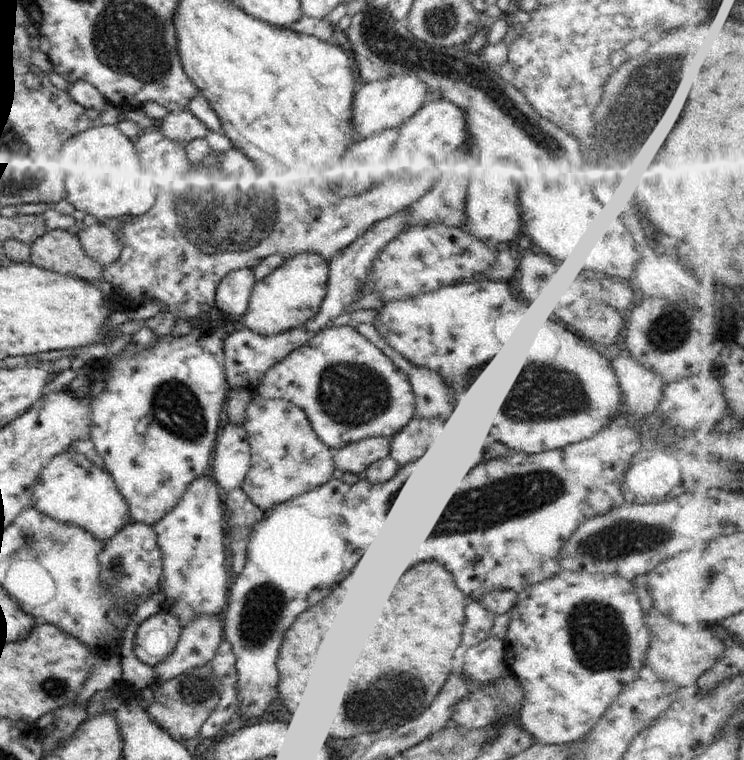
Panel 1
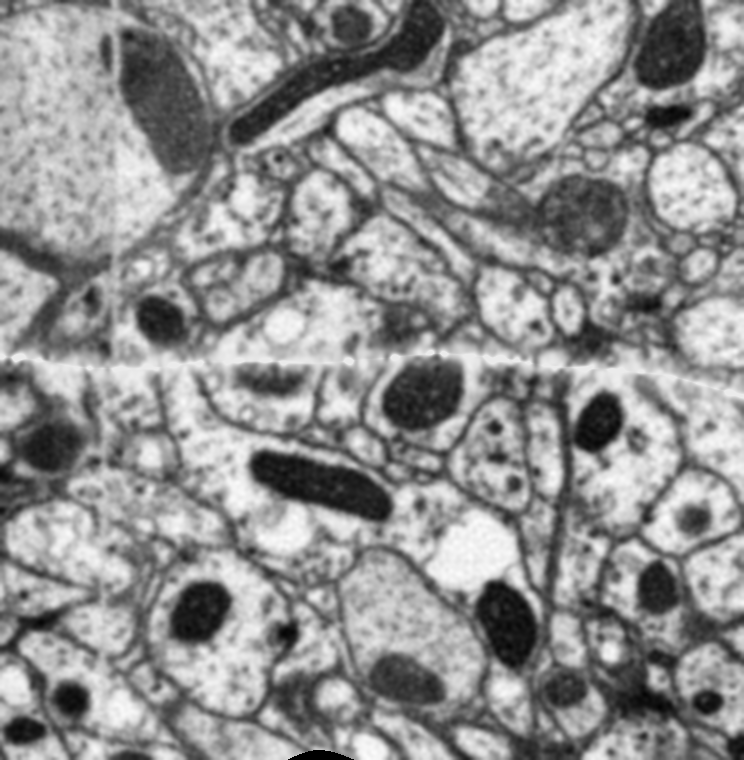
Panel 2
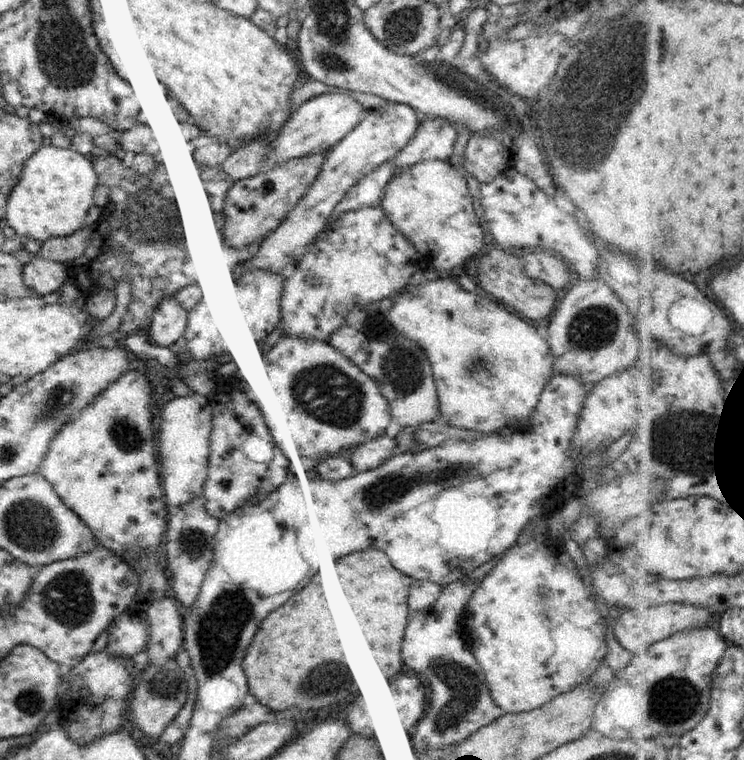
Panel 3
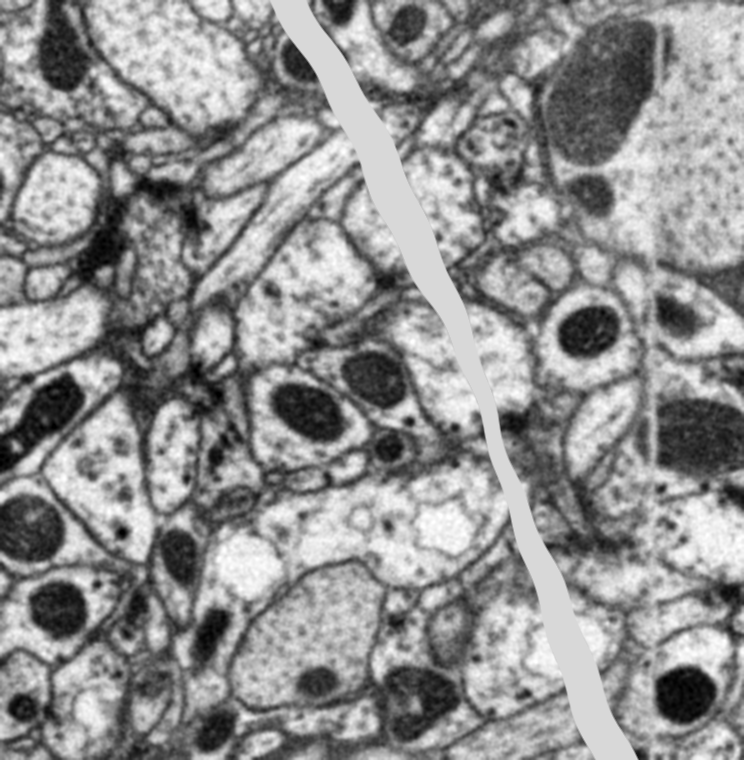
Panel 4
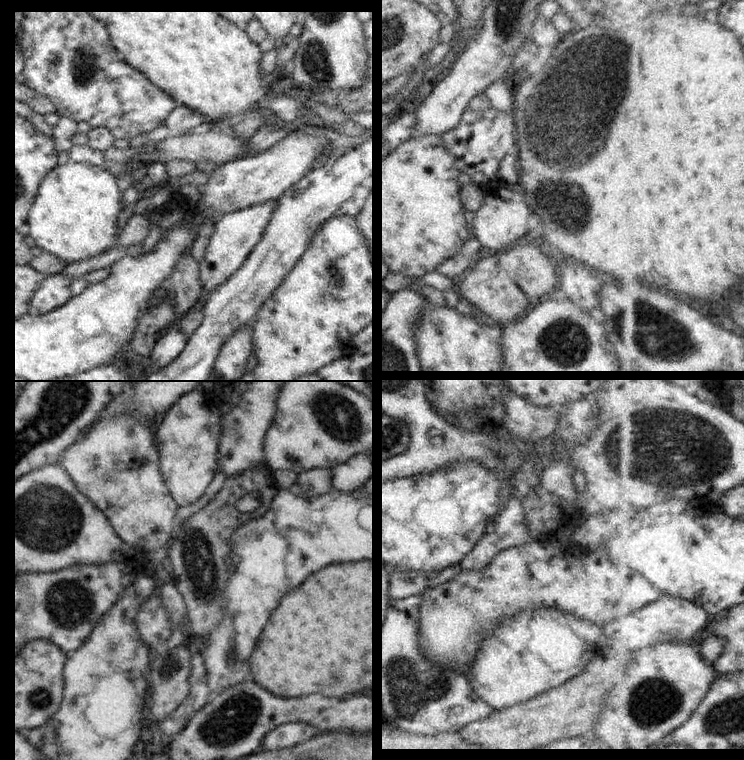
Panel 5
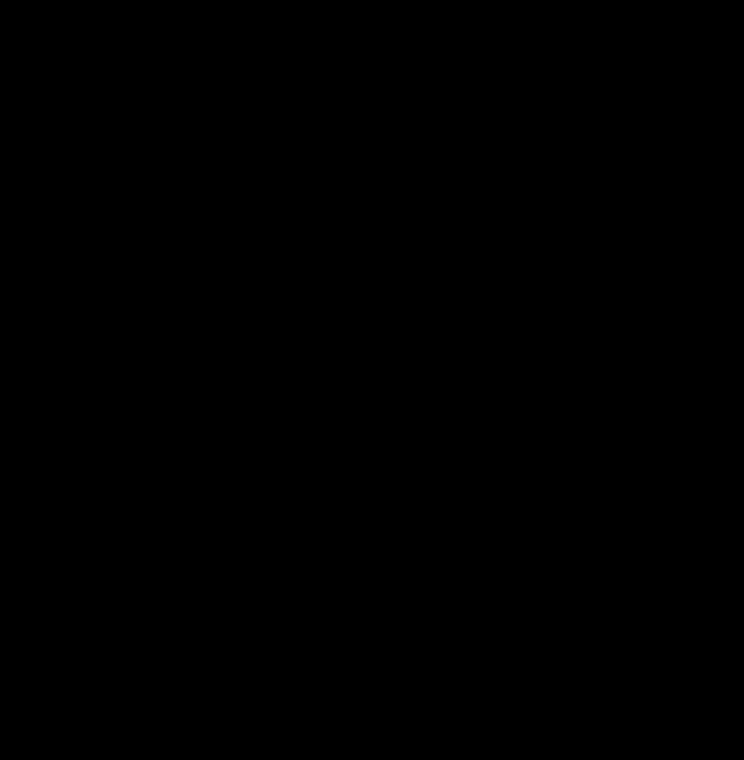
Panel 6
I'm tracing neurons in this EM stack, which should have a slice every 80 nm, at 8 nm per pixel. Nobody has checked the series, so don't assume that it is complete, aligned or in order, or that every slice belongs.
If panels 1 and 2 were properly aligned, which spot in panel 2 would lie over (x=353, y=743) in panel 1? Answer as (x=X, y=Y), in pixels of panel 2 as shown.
(x=441, y=730)

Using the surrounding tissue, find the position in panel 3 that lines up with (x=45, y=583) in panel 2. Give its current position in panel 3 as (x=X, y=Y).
(x=700, y=580)

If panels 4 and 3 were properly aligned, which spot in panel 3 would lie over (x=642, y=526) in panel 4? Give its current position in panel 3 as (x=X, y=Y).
(x=633, y=531)

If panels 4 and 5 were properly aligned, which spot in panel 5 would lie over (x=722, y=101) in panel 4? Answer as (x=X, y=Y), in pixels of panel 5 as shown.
(x=695, y=115)

